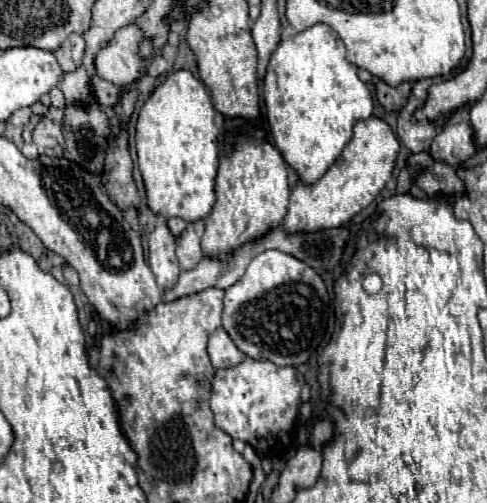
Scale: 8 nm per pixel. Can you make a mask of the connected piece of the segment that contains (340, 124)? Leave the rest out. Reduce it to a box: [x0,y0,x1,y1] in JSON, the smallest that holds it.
[264,24,372,184]

